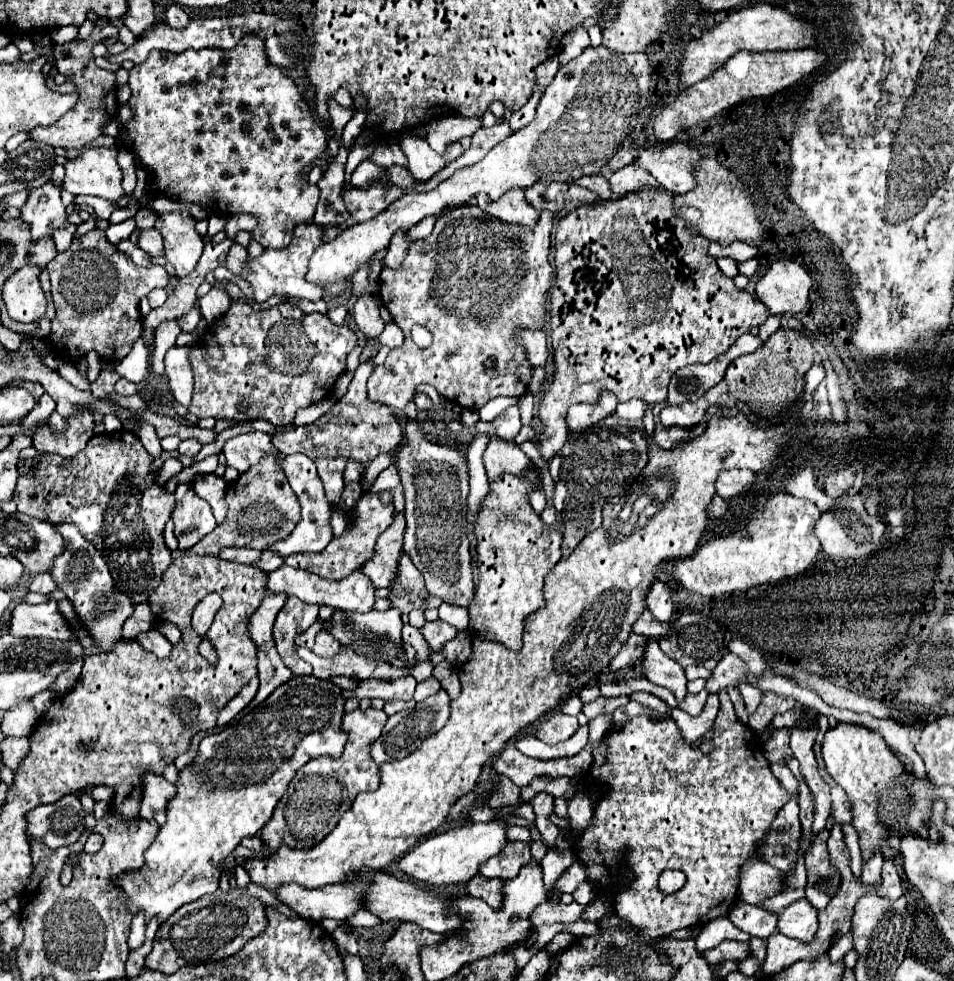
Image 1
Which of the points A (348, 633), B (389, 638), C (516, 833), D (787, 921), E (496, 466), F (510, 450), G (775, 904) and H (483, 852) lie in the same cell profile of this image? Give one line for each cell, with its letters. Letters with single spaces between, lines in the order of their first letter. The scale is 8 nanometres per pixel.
A B
C
D
E F
G
H

